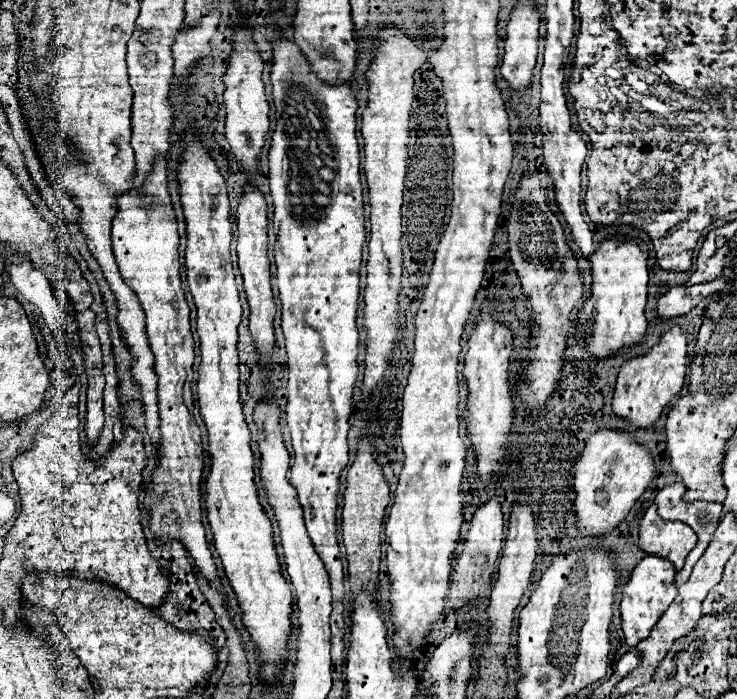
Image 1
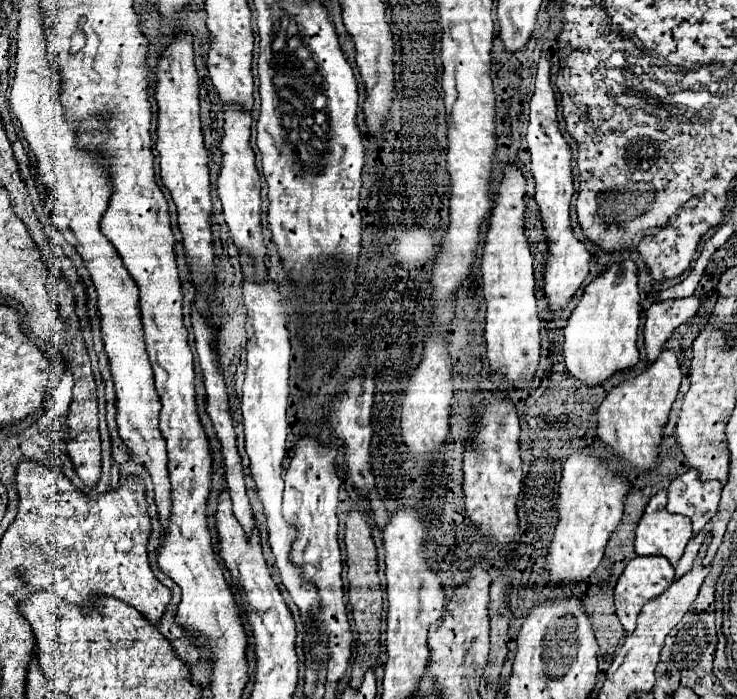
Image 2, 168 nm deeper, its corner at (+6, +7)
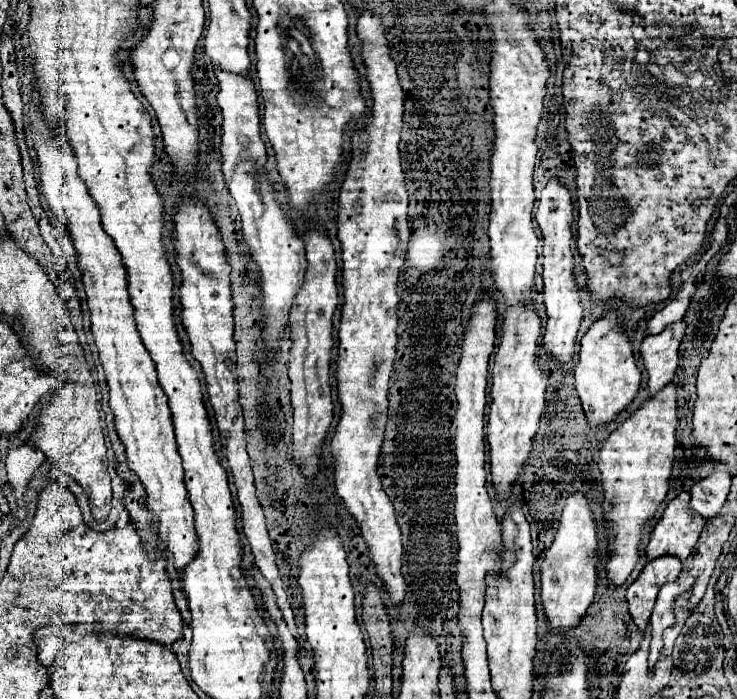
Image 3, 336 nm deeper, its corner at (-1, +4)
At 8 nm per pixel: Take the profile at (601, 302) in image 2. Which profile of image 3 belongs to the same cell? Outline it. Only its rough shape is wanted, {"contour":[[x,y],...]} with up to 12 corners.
{"contour":[[616,310],[580,340],[576,390],[606,424],[640,388],[632,342]]}

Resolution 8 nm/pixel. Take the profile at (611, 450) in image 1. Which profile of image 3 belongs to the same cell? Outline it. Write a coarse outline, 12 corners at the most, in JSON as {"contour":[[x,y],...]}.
{"contour":[[586,492],[566,498],[540,566],[550,630],[576,626],[598,588]]}

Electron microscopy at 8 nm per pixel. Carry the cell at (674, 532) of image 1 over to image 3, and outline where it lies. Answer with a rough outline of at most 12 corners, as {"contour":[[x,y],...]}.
{"contour":[[680,492],[650,532],[646,558],[686,560],[706,524]]}

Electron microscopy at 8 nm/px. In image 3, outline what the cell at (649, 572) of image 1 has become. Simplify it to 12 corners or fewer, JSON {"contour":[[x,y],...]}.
{"contour":[[674,556],[648,562],[626,600],[640,630],[648,624],[660,586],[678,578]]}

